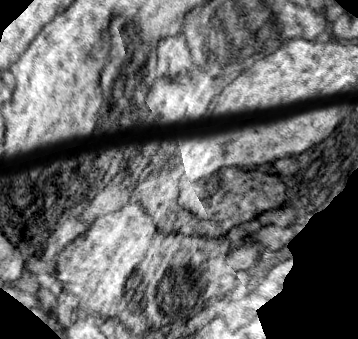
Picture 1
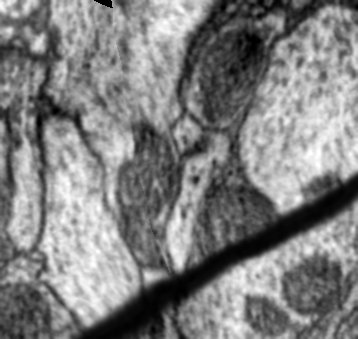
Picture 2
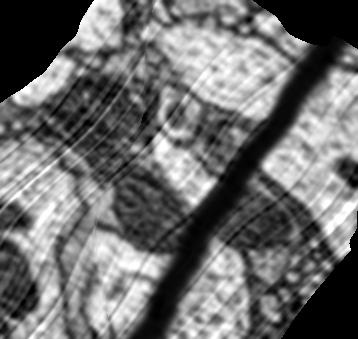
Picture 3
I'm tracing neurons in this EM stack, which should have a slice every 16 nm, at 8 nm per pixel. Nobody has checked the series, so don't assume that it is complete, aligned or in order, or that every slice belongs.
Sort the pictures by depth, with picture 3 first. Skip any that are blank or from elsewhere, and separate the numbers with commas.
3, 1, 2

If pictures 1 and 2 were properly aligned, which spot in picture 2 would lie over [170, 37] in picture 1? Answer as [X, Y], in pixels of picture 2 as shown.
[177, 120]

